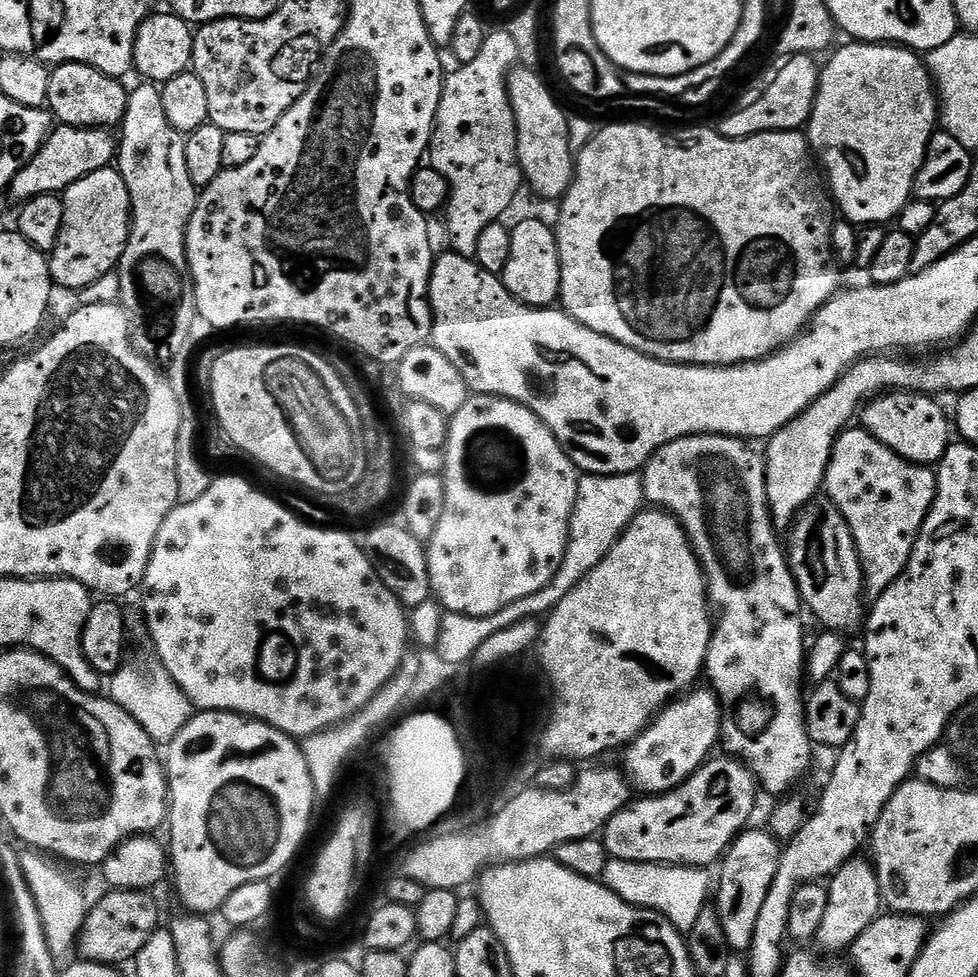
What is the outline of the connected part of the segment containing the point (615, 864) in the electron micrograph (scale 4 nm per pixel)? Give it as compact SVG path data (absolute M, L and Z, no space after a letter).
M609 859L602 883L611 892L618 894L627 904L636 908L649 908L667 917L676 928L695 929L698 918L704 911L708 891L713 891L714 880L706 868L682 868L675 864L631 864L629 860Z

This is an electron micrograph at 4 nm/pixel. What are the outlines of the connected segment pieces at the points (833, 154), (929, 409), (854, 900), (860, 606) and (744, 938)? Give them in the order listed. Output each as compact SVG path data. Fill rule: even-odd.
M848 42L845 48L838 48L827 57L827 59L829 58L828 65L823 65L820 68L820 85L816 91L814 110L806 125L808 143L811 144L813 153L818 157L819 163L822 165L822 172L826 177L826 184L830 189L830 195L835 207L839 211L840 208L844 211L841 212L843 219L851 220L853 225L856 226L884 226L887 225L887 220L895 221L899 217L901 210L908 204L908 201L913 199L914 178L924 161L930 138L938 128L936 86L932 82L932 75L928 73L927 63L911 48L901 48L894 44L865 44L863 42Z
M893 390L863 405L858 420L865 432L878 438L878 442L890 446L894 454L906 458L912 464L936 466L954 440L954 428L950 423L949 413L947 416L943 406L936 400L939 399L923 392Z
M853 858L844 863L831 877L827 885L829 904L826 906L822 926L815 939L825 948L825 953L840 954L843 950L851 949L868 926L882 915L882 897L880 895L880 879L876 876L876 869L871 859Z
M817 499L800 513L790 535L790 563L803 607L809 613L812 611L829 632L848 634L851 628L859 624L861 627L866 616L864 567L860 565L860 555L844 515L831 500Z
M745 830L736 837L736 841L728 847L722 857L720 880L718 876L718 911L720 913L720 927L724 930L727 947L751 949L754 938L754 928L758 926L758 914L762 911L762 904L770 894L770 886L774 876L778 874L778 864L782 844L771 831L752 832Z

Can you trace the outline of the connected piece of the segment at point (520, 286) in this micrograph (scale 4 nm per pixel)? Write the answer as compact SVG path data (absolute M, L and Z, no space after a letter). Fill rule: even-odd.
M520 220L511 230L510 262L502 274L506 290L529 308L555 305L560 298L560 255L553 225L544 220Z

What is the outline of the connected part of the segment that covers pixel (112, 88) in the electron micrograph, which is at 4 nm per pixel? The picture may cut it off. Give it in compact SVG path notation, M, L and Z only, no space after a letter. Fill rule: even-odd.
M58 64L50 71L50 94L47 111L61 125L70 128L119 129L124 122L129 89L123 88L115 76L102 74L102 70L85 64Z

